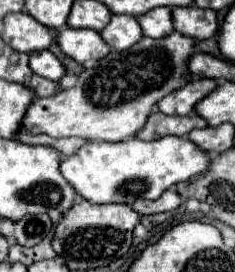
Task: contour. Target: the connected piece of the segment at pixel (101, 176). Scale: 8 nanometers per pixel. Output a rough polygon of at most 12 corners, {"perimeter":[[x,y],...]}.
{"perimeter":[[188,138],[86,142],[60,164],[92,204],[156,200],[208,168]]}

